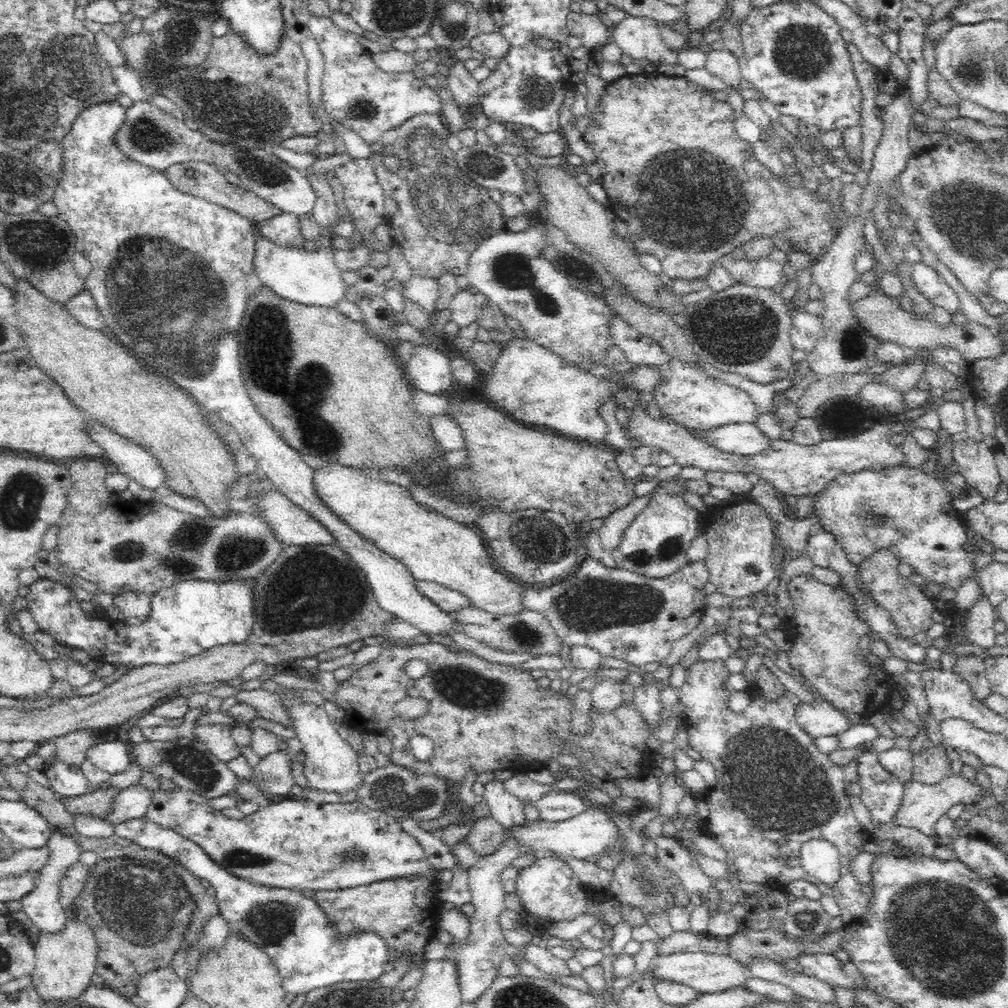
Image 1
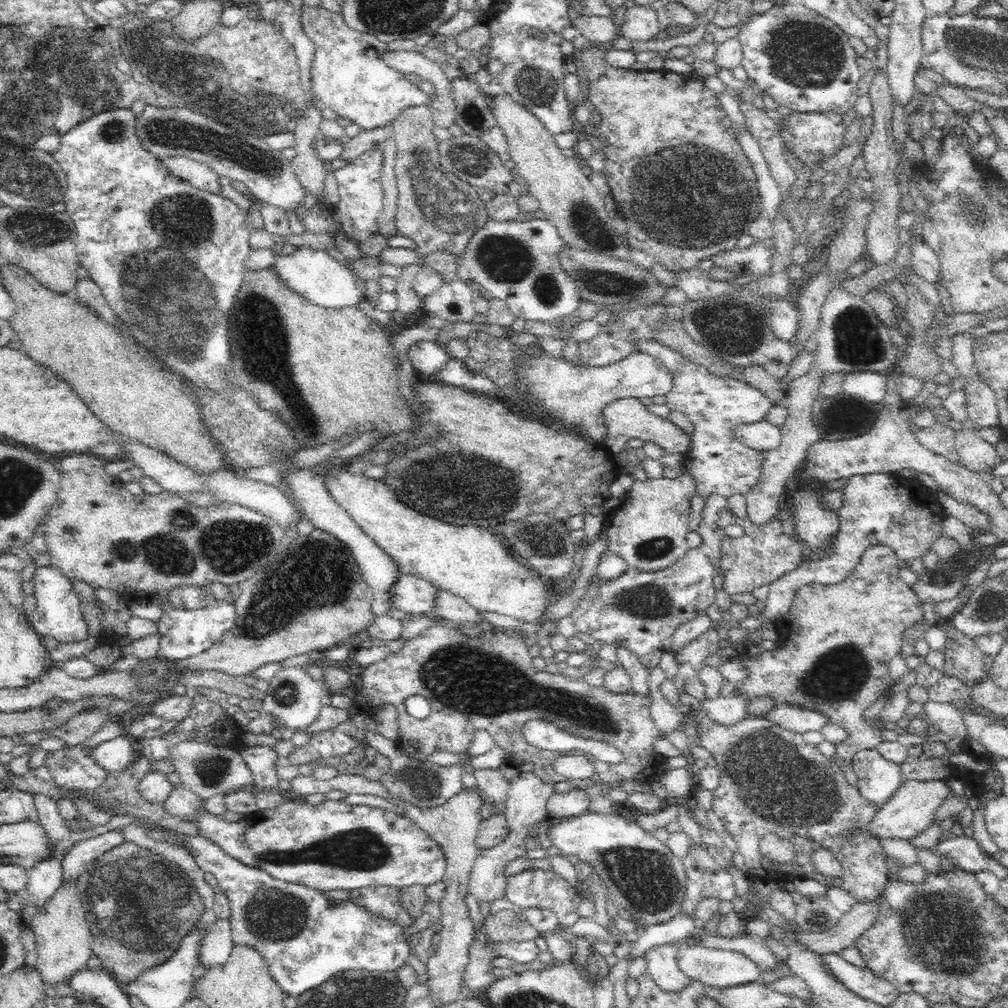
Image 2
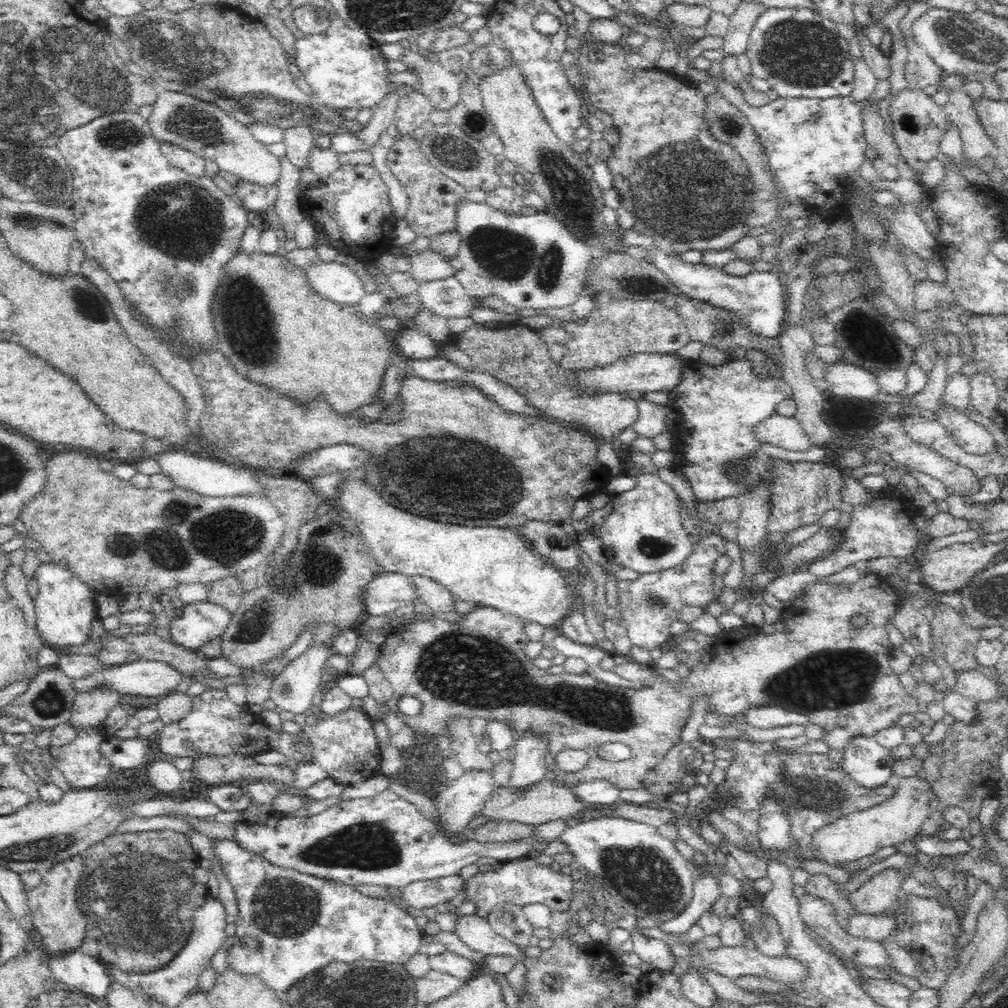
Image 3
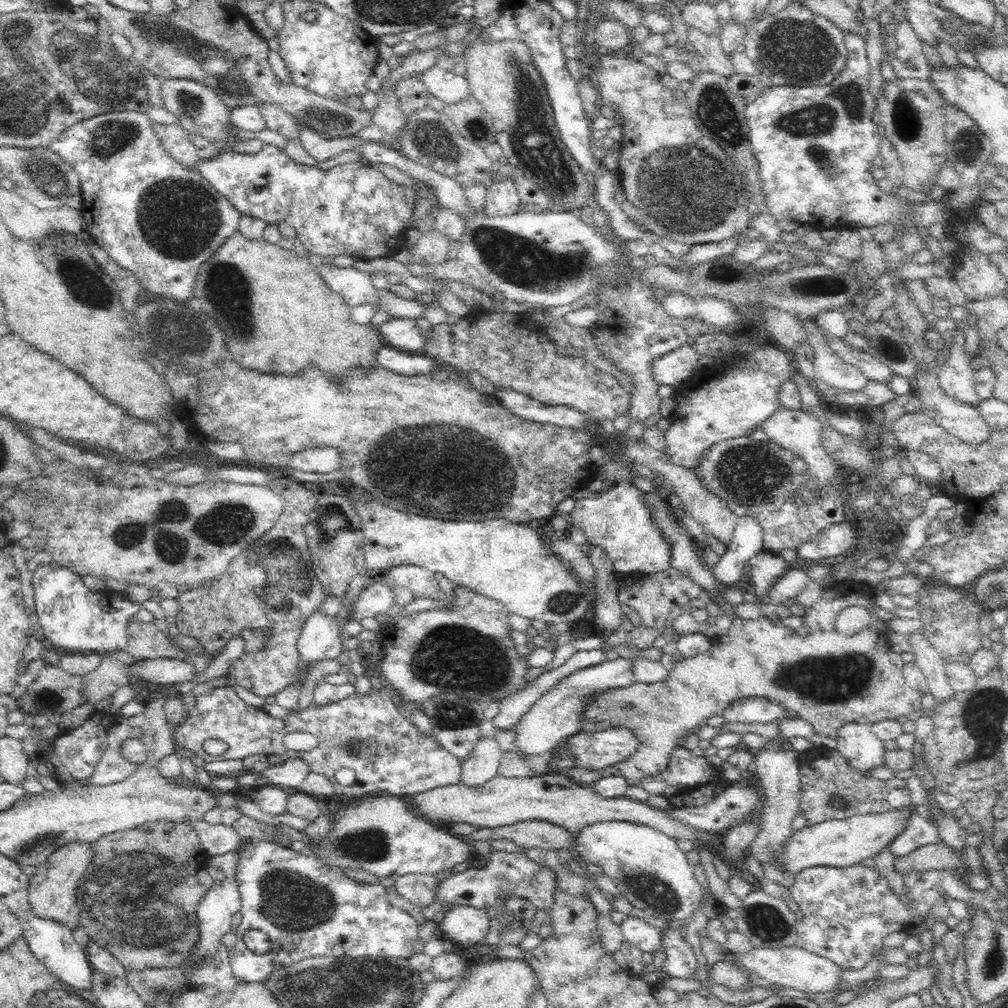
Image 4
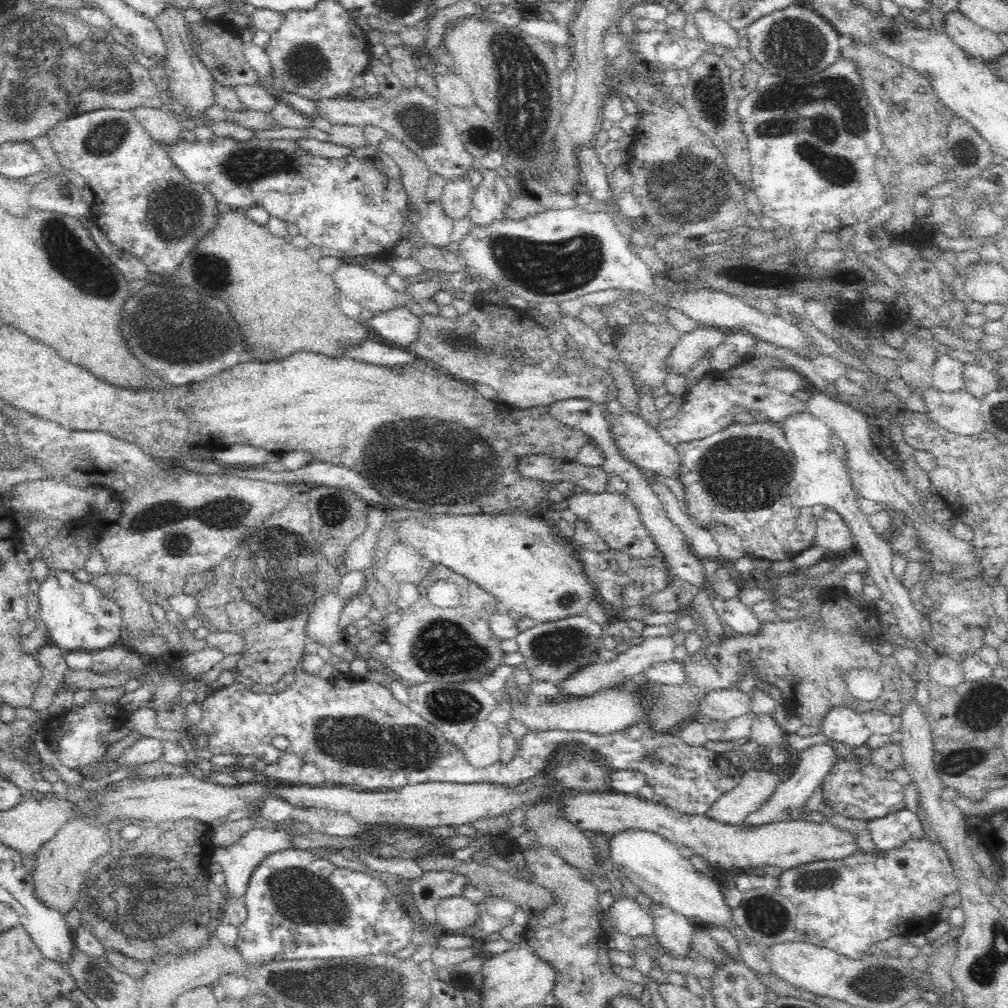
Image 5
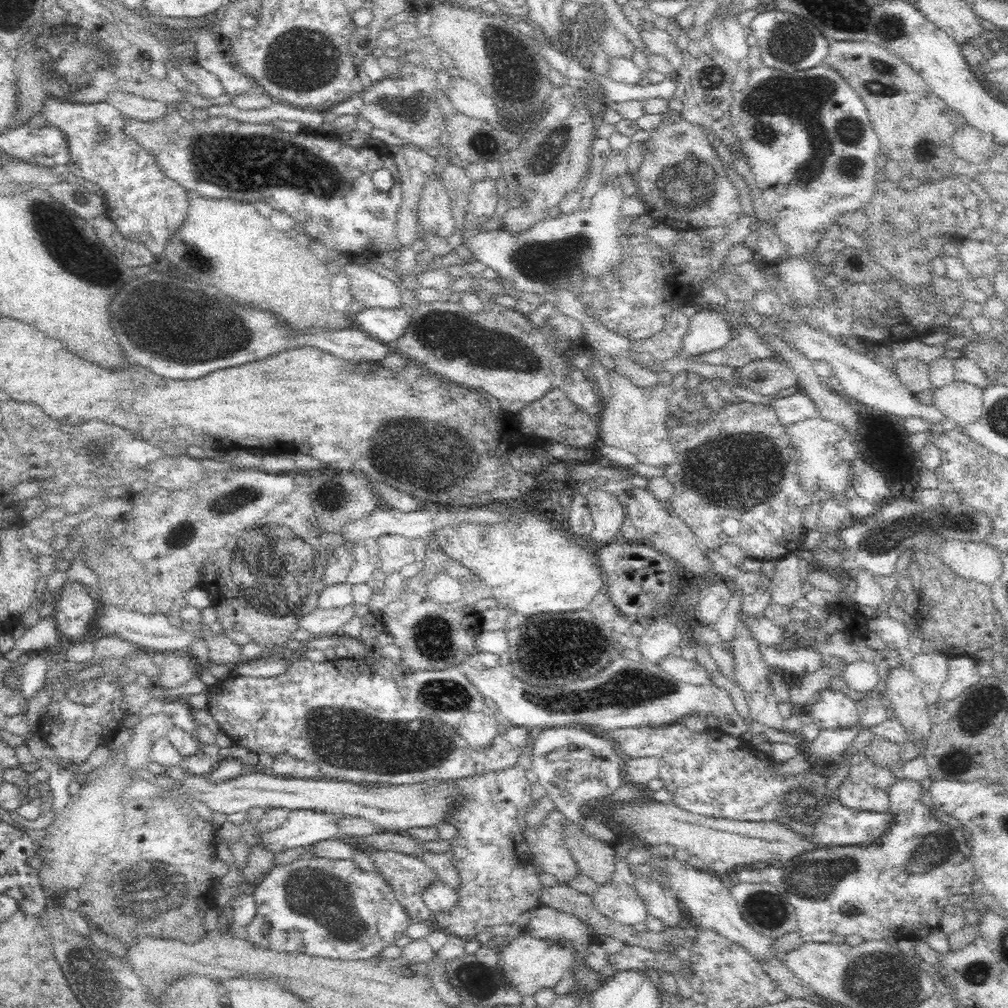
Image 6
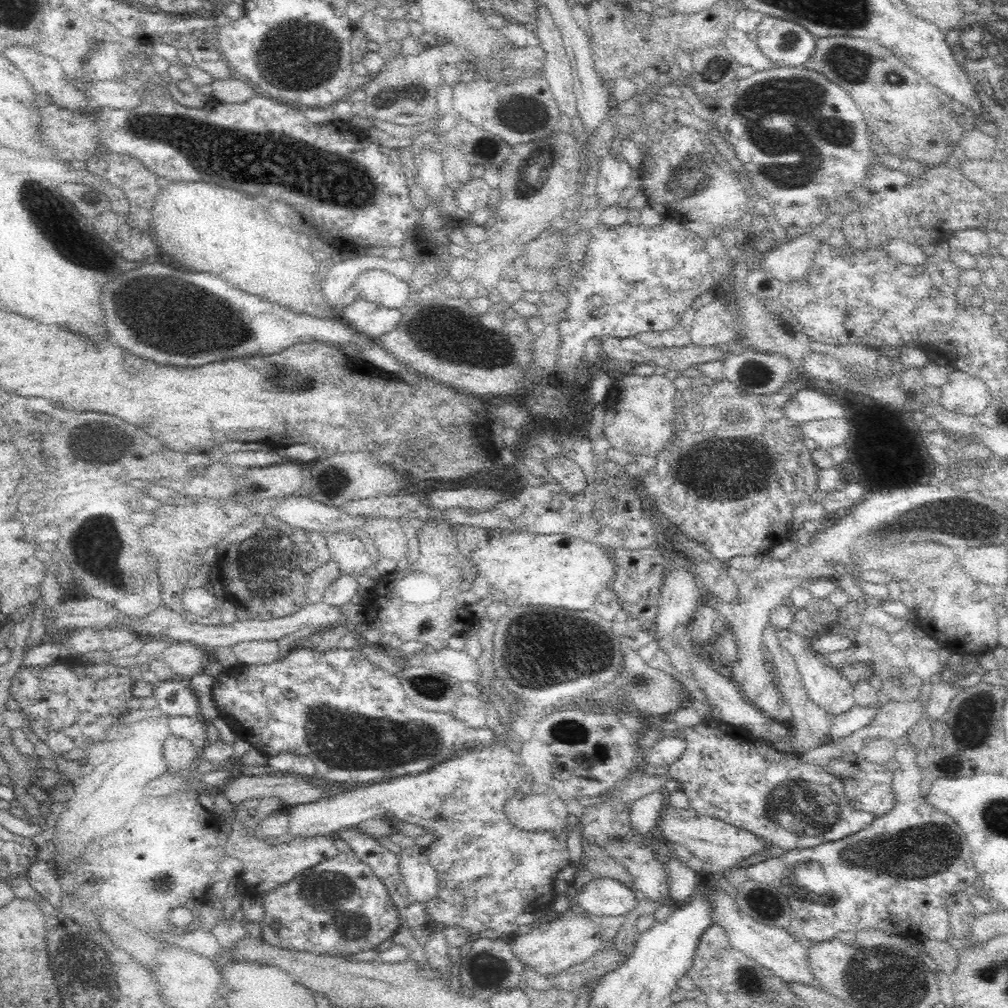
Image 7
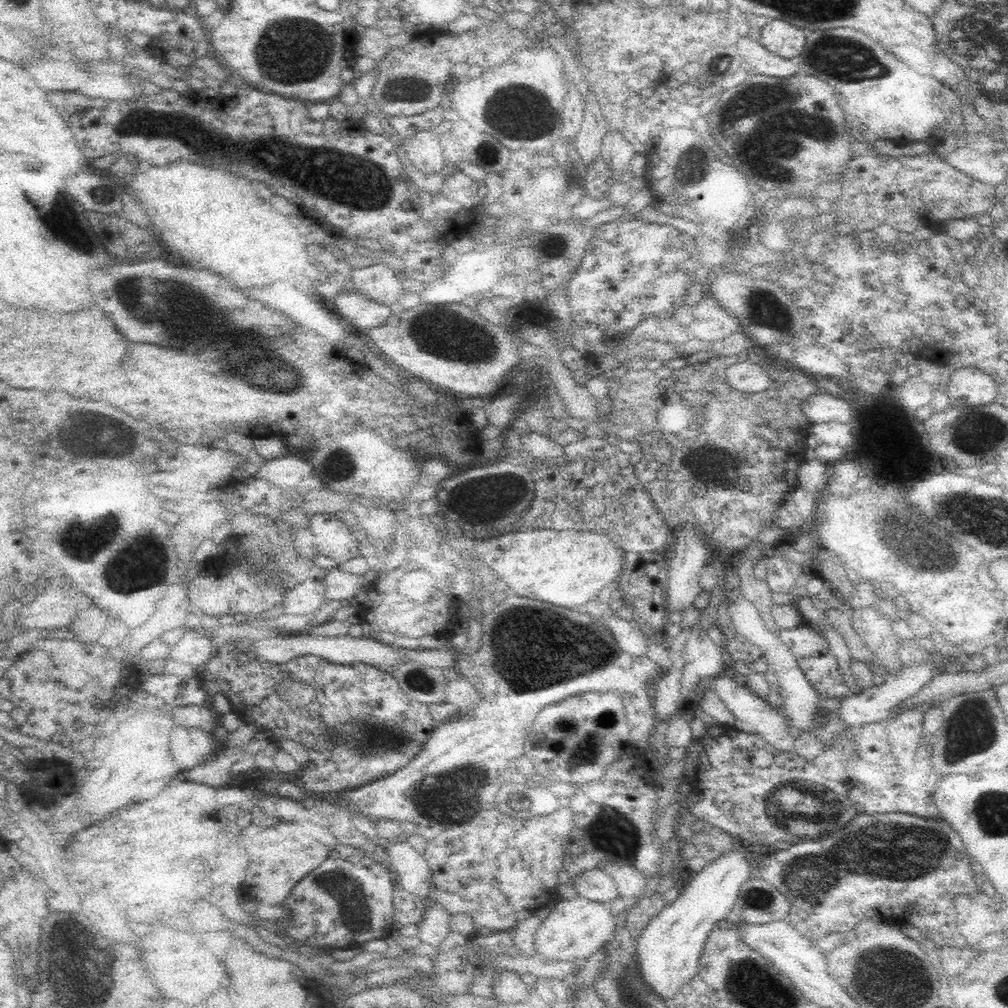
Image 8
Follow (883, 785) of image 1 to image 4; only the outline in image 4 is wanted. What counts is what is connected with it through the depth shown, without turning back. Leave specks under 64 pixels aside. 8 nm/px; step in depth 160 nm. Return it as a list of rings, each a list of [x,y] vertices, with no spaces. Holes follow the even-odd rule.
[[[858,722],[844,724],[835,740],[837,752],[857,772],[870,776],[870,770],[884,766],[884,742],[872,732],[872,726]]]

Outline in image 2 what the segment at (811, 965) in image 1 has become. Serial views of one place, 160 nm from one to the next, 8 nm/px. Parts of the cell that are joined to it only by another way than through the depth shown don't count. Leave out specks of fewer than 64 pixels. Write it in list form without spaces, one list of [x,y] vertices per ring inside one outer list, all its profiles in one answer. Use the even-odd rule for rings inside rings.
[[[840,953],[823,954],[822,961],[830,975],[836,976],[844,987],[864,1000],[890,1007],[900,994],[890,981],[874,975],[870,969],[848,963]]]

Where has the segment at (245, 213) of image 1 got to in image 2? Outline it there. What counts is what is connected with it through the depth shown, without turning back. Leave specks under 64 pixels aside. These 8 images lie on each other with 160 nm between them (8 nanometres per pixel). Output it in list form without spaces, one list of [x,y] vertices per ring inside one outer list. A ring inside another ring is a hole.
[[[167,156],[163,163],[170,173],[190,183],[194,188],[219,194],[219,175],[205,164],[183,156]]]

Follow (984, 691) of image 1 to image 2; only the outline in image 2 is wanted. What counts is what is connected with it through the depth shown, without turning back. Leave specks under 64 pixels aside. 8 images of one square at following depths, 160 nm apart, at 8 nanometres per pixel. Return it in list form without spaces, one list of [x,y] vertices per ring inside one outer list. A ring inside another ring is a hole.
[[[953,617],[939,619],[934,624],[946,632],[947,641],[944,648],[945,675],[959,678],[968,684],[977,683],[987,676],[984,670],[985,655],[977,649],[973,637],[960,632],[953,625]]]

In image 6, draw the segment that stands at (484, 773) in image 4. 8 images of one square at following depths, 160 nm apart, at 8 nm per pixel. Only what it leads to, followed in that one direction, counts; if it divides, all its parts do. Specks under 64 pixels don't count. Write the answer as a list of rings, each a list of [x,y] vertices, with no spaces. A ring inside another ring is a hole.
[[[472,711],[460,720],[460,726],[455,730],[475,752],[484,752],[492,746],[494,738],[500,736],[497,727],[494,717],[484,711]]]

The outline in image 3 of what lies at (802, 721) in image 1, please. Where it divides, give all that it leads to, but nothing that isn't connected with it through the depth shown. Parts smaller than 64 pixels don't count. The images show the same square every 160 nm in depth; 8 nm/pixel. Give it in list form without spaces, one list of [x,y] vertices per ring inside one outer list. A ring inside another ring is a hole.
[[[760,705],[747,708],[744,712],[744,721],[758,729],[780,728],[790,725],[808,726],[812,723],[802,713],[779,706]]]

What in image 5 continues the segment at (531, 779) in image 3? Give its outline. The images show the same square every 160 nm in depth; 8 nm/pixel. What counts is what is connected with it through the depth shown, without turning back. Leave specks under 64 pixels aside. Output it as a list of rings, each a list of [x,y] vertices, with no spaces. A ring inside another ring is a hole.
[[[670,634],[648,637],[639,645],[632,645],[630,649],[620,653],[614,660],[610,660],[610,662],[597,661],[592,662],[592,664],[586,664],[584,668],[572,674],[570,678],[566,678],[566,680],[562,680],[562,682],[558,682],[556,685],[560,687],[560,691],[566,697],[587,697],[602,689],[621,685],[626,679],[634,678],[636,674],[652,668],[656,663],[674,661],[673,652],[676,646]]]

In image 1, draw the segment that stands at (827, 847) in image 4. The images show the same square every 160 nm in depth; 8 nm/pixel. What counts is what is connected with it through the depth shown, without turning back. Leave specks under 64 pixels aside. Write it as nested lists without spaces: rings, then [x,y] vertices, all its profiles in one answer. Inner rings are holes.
[[[950,774],[936,784],[921,784],[920,782],[910,781],[904,788],[902,804],[898,812],[894,814],[892,824],[894,826],[906,826],[906,828],[916,828],[926,836],[934,836],[934,825],[942,816],[956,804],[979,805],[982,803],[982,792],[984,789],[978,783],[970,782],[962,776]]]

